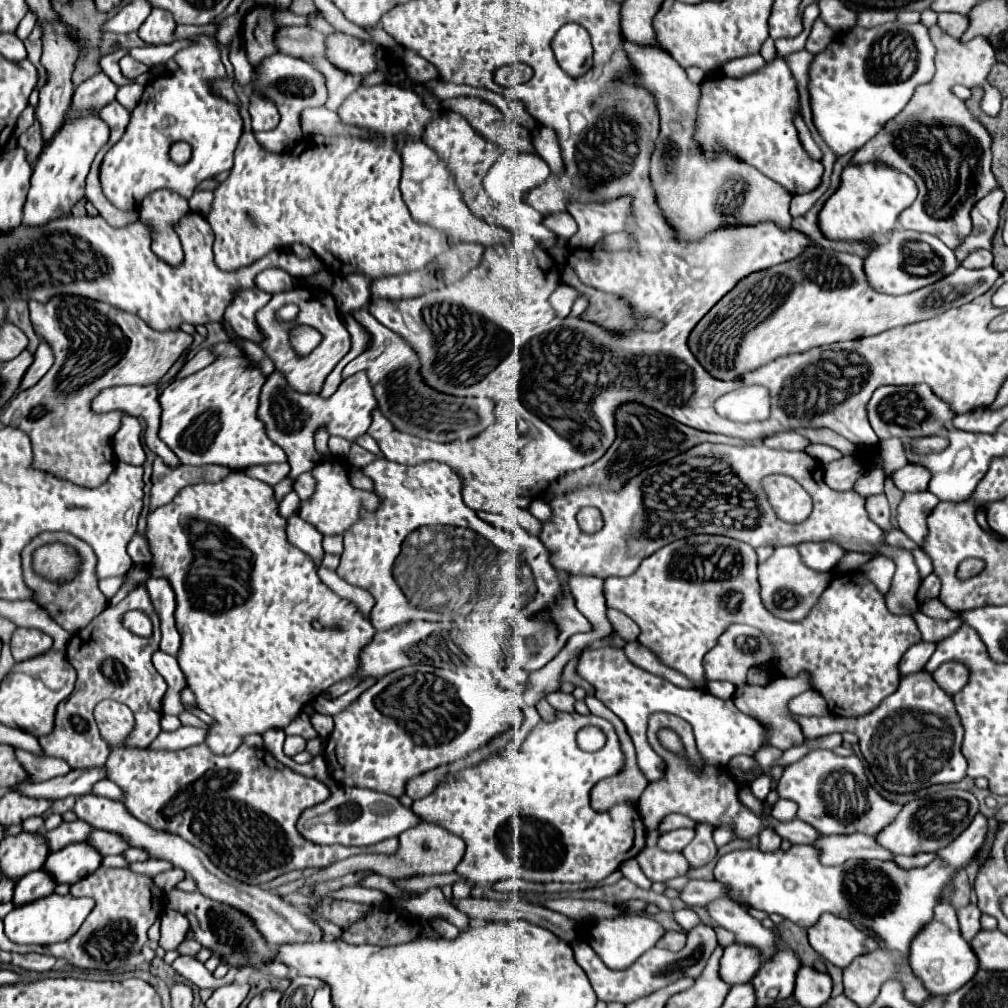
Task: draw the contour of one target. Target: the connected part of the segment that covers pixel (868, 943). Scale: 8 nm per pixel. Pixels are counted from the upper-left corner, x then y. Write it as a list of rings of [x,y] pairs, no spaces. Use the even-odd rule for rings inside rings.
[[[824,914],[816,926],[808,928],[808,940],[826,962],[832,962],[838,968],[846,968],[856,956],[878,948],[878,942],[870,934],[834,914]]]

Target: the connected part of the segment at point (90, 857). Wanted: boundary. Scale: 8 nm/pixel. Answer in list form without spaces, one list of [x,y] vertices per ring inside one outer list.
[[[88,842],[70,844],[58,852],[50,852],[44,870],[50,872],[58,884],[74,884],[82,876],[94,872],[102,862],[102,854]]]

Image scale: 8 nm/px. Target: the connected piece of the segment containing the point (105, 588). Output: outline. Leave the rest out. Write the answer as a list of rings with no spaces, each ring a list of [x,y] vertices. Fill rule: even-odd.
[[[108,578],[108,580],[100,580],[100,590],[104,592],[106,598],[112,598],[122,586],[124,586],[126,578]]]

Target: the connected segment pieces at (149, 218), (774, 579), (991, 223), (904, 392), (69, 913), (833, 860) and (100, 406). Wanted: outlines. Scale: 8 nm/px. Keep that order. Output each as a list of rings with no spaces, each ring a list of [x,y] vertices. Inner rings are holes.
[[[170,190],[152,192],[140,204],[140,220],[146,222],[152,230],[154,254],[172,266],[178,266],[182,262],[182,256],[184,256],[180,240],[178,240],[172,226],[188,210],[190,210],[188,200],[170,192]]]
[[[794,546],[776,548],[776,552],[774,552],[774,548],[758,548],[756,552],[758,552],[758,558],[762,562],[758,566],[758,576],[760,576],[764,606],[770,612],[774,612],[778,618],[784,618],[784,620],[806,618],[806,614],[814,606],[814,602],[820,598],[822,590],[826,590],[832,574],[830,572],[816,572],[816,570],[810,570],[808,566],[804,566],[798,550]],[[772,552],[774,552],[774,556],[770,558]],[[766,558],[770,558],[770,560],[766,560]]]
[[[1000,188],[992,190],[988,196],[984,196],[980,202],[976,202],[976,206],[972,208],[972,224],[974,230],[972,234],[962,242],[962,246],[958,246],[958,250],[954,252],[958,260],[966,258],[966,254],[978,250],[978,248],[992,248],[992,238],[994,232],[998,228],[998,212],[1004,200],[1004,192]]]
[[[912,384],[912,386],[882,386],[874,392],[874,396],[868,402],[868,418],[870,426],[876,432],[880,440],[886,438],[922,438],[922,436],[934,436],[942,434],[950,422],[954,420],[954,410],[940,400],[930,386],[924,384]]]
[[[50,894],[46,898],[28,902],[26,906],[14,908],[4,918],[4,930],[6,930],[6,936],[16,944],[44,944],[46,946],[46,944],[64,942],[76,934],[76,930],[82,926],[82,922],[94,910],[94,906],[96,906],[96,902],[88,896],[76,898],[72,894],[66,894],[66,896]]]
[[[866,834],[822,836],[814,844],[818,846],[822,864],[826,866],[840,866],[846,860],[892,860],[892,854],[878,846],[878,842]]]
[[[156,384],[148,386],[118,386],[102,390],[92,408],[96,412],[110,412],[110,410],[126,410],[130,416],[140,416],[146,420],[146,444],[152,452],[162,456],[168,466],[180,464],[176,454],[158,438],[160,428],[160,404],[158,404],[158,388]]]

